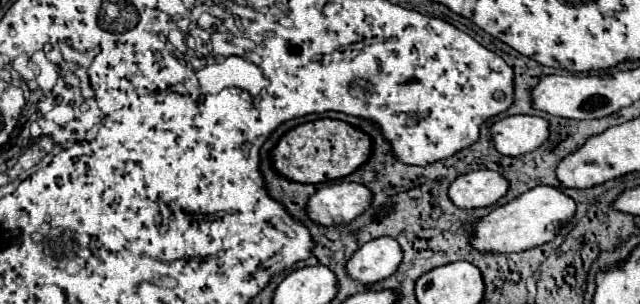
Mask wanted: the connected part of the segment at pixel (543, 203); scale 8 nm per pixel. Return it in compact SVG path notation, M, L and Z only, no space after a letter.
M535 186L529 192L517 196L515 200L495 208L471 230L471 248L481 254L511 254L523 252L545 242L551 242L557 234L557 228L571 220L575 214L575 200L565 196L555 186Z

